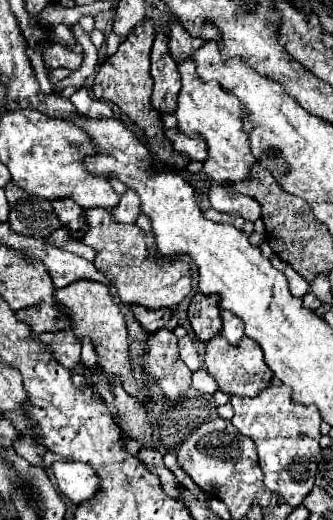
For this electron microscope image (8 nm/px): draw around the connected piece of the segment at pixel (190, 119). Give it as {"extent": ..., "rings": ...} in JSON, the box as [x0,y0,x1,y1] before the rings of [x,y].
{"extent":[174,60,258,184],"rings":[[[184,60],[178,64],[182,74],[182,90],[178,94],[178,106],[174,110],[178,118],[178,128],[186,136],[204,136],[208,144],[208,160],[204,162],[204,174],[208,174],[216,184],[236,184],[250,178],[252,166],[258,158],[250,150],[250,132],[244,130],[246,108],[240,100],[228,92],[222,92],[218,82],[204,82],[196,72],[194,60]]]}

